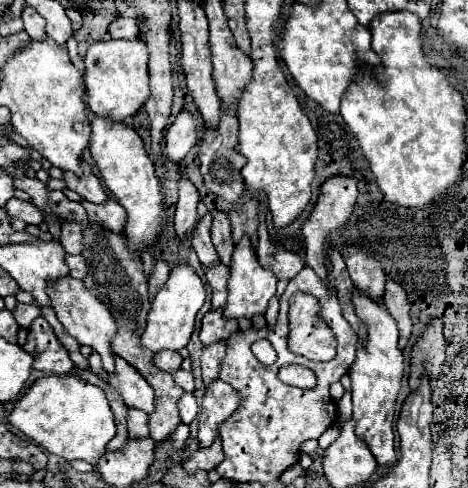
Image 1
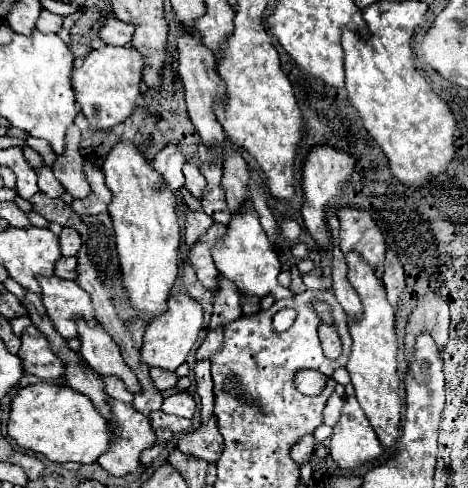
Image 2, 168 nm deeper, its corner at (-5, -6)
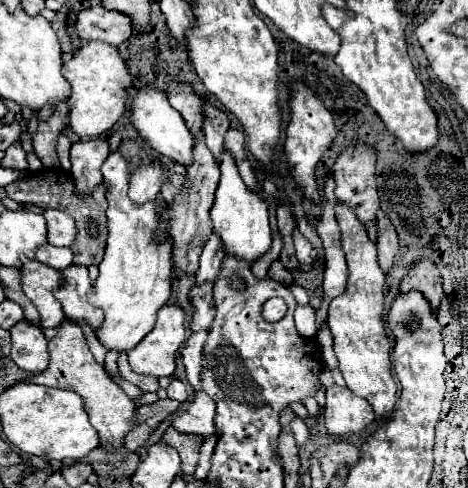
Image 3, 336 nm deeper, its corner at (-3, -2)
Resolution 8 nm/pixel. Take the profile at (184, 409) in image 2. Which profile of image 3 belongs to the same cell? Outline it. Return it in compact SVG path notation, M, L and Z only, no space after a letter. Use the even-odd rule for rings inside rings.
M174 378L174 380L170 382L170 386L168 386L168 398L170 398L170 400L178 400L178 402L186 402L188 394L186 394L184 384L182 384L178 378Z

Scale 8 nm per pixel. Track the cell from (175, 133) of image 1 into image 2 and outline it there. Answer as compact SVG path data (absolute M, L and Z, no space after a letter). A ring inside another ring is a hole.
M168 144L164 150L160 150L154 158L152 158L152 170L156 170L164 184L172 190L172 192L178 192L182 186L184 186L184 174L182 174L182 164L186 162L184 158L184 152L174 146L174 144Z

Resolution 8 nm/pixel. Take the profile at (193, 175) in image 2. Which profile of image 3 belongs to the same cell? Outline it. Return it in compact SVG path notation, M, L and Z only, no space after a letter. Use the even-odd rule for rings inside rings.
M154 86L140 88L132 100L132 122L134 122L136 130L150 142L150 146L154 146L154 150L158 154L172 158L174 162L182 164L184 168L192 166L192 136L190 136L182 116L170 106L164 92L160 92Z

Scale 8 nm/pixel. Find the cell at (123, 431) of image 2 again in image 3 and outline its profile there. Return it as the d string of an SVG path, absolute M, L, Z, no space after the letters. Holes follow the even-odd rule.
M64 320L60 324L60 332L50 340L48 352L50 352L50 366L44 372L36 374L30 382L44 384L44 386L58 386L58 388L80 394L84 400L84 408L90 416L90 424L98 430L102 450L120 452L124 448L126 436L138 428L136 404L124 394L124 390L118 384L114 384L114 380L94 360L92 352L88 350L82 330L70 320Z

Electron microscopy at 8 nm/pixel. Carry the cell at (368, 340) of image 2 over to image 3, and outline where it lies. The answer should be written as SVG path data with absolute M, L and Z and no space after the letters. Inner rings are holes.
M338 204L336 220L342 230L342 248L350 272L346 292L334 298L328 306L328 326L334 336L336 358L340 362L346 386L372 404L376 418L386 418L396 406L396 382L392 378L390 342L382 322L386 276L378 266L376 246L370 242L366 228L358 222L356 214L350 208Z

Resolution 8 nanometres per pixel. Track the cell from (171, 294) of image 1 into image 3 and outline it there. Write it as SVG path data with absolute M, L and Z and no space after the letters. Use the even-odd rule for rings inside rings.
M166 304L160 308L158 312L158 320L156 326L150 334L144 336L144 340L140 342L140 346L134 346L128 352L128 362L132 366L132 370L136 370L138 374L150 374L150 376L170 376L176 370L176 352L182 348L182 344L186 342L186 314L178 304Z

